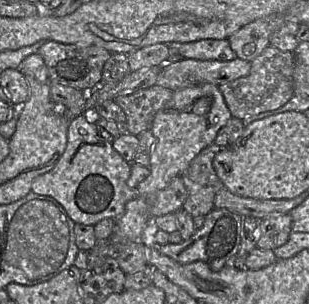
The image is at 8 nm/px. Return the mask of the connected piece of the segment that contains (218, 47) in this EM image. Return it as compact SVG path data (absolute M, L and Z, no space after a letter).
M202 39L189 43L170 42L168 48L178 51L178 56L197 60L231 61L237 58L228 39Z

